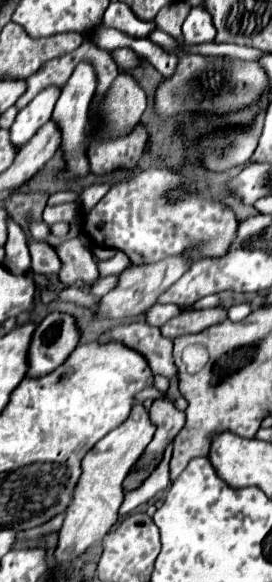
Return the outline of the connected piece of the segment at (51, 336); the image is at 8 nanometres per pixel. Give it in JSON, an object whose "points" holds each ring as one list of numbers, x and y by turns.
{"points":[[50,313,34,331,28,347,28,371,26,377,42,377,54,371,64,361,74,345,78,345,78,329,72,315]]}

